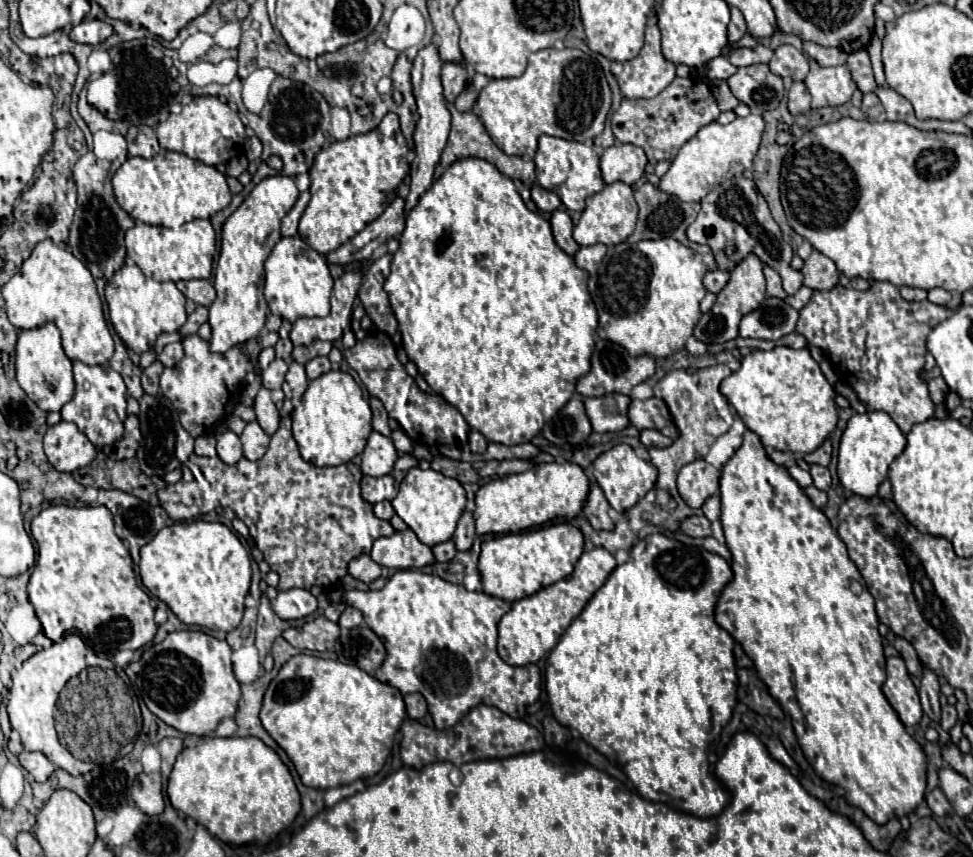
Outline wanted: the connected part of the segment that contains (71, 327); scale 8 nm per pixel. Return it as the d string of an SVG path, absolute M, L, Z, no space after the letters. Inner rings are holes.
M50 239L36 245L18 275L2 287L2 297L6 301L8 319L16 329L36 329L52 321L62 335L62 347L68 359L82 361L86 365L104 365L110 361L114 339L102 313L96 283L90 271L70 251L54 245Z

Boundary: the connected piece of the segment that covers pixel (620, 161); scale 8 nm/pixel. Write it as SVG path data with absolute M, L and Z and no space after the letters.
M616 143L604 151L600 157L600 169L604 183L628 183L634 185L644 175L648 159L646 153L632 143Z

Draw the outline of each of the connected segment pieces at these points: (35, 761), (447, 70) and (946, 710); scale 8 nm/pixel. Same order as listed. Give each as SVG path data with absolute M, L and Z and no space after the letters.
M22 751L18 755L20 765L34 777L34 781L44 783L52 773L54 773L54 765L48 761L48 757L44 753L30 753L30 751Z
M444 63L440 71L442 87L444 87L444 97L448 103L454 103L456 97L464 91L466 81L468 81L468 71L464 63Z
M942 705L942 717L940 725L944 731L950 731L950 727L956 723L956 709L952 705Z

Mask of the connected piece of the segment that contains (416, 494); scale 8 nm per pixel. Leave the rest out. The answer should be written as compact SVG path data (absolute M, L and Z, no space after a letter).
M410 469L404 481L400 483L398 495L392 501L394 511L398 517L418 535L418 539L430 547L448 541L454 535L456 523L466 507L466 491L464 487L450 477L444 477L442 473L434 469Z

